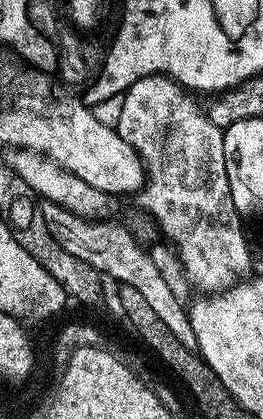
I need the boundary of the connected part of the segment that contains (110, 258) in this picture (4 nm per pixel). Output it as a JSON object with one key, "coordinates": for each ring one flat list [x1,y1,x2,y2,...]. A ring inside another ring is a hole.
{"coordinates":[[44,200,41,208,53,239,57,239,57,243,61,243,61,247,65,247,69,255,77,255,77,259,92,265,104,278,112,277,119,285,134,287,148,301,149,307,153,307,161,323,165,323,165,327,169,327,169,331,173,331,173,335,177,335,177,339,181,339,185,347,198,350,199,344,193,335,188,310,179,302,178,295,171,290,170,283,163,278,154,259,135,242,134,235,125,226,118,225,112,219,78,217,76,213,71,213,52,201]]}

